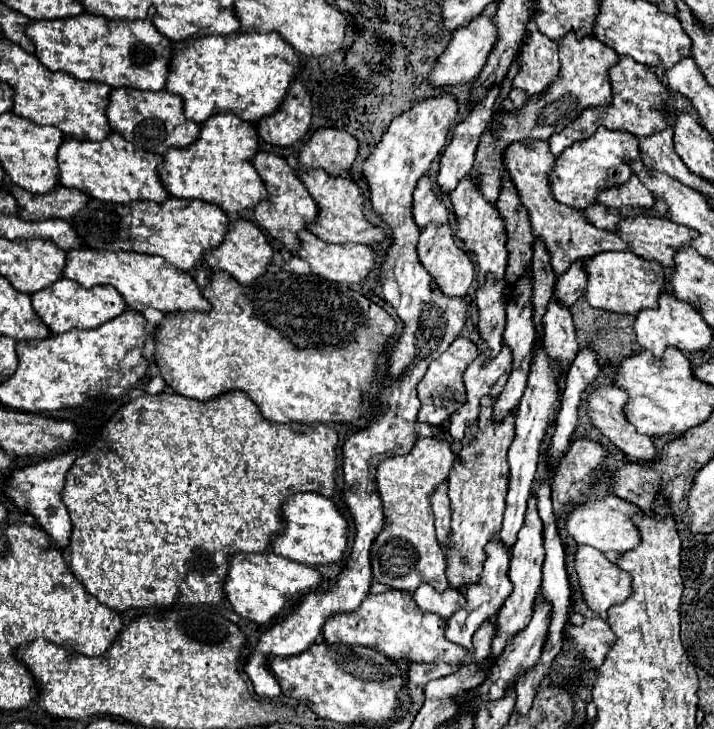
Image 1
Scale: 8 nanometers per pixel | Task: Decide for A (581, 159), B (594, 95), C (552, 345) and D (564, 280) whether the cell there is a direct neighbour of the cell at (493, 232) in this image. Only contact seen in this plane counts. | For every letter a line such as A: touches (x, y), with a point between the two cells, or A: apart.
A: apart
B: touches (480, 190)
C: apart
D: apart

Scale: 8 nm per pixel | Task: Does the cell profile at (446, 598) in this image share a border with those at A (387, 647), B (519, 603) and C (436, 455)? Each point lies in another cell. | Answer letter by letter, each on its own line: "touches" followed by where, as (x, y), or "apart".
A: touches (426, 611)
B: apart
C: touches (432, 587)

